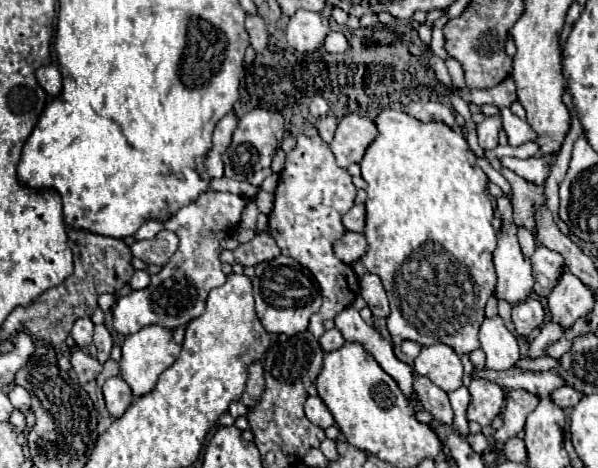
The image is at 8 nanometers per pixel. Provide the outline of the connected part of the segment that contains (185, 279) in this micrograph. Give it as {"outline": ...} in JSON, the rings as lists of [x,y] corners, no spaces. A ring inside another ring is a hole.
{"outline":[[[206,192],[200,194],[196,202],[182,206],[174,216],[170,216],[164,226],[178,234],[180,246],[174,252],[172,260],[162,268],[162,272],[152,276],[150,288],[134,290],[128,296],[118,298],[112,310],[114,330],[128,336],[150,324],[176,328],[180,324],[188,324],[192,318],[202,314],[206,294],[226,282],[218,252],[222,250],[224,236],[238,226],[240,214],[248,202],[250,200],[246,196],[230,192]]]}

